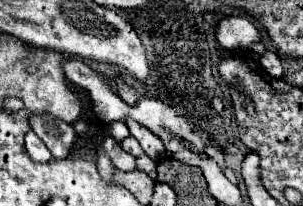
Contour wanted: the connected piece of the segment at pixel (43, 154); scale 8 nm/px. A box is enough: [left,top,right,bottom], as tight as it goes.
[25,131,51,163]

